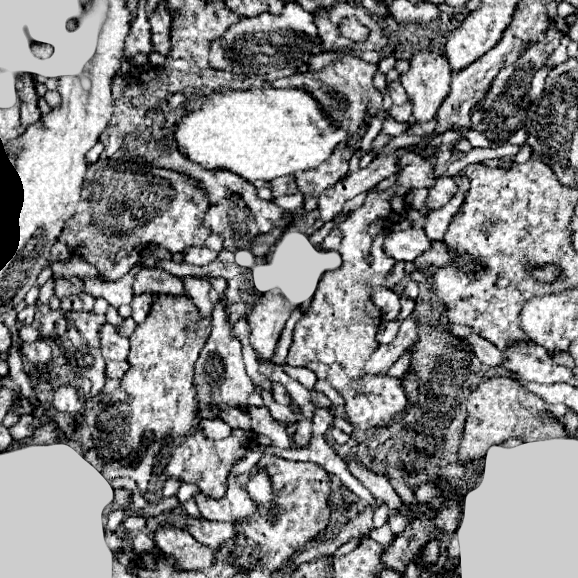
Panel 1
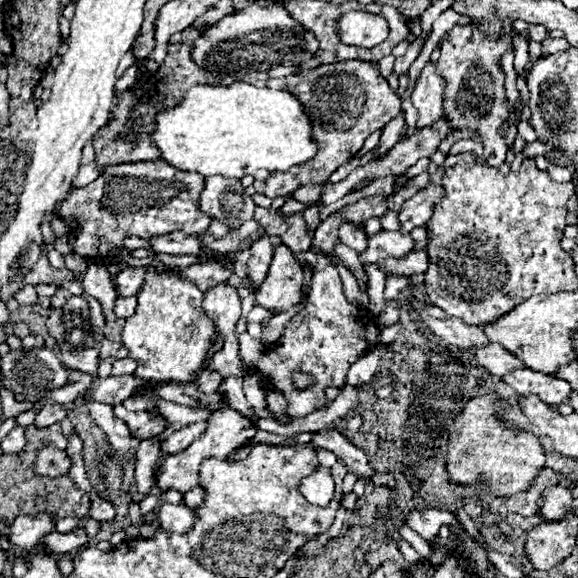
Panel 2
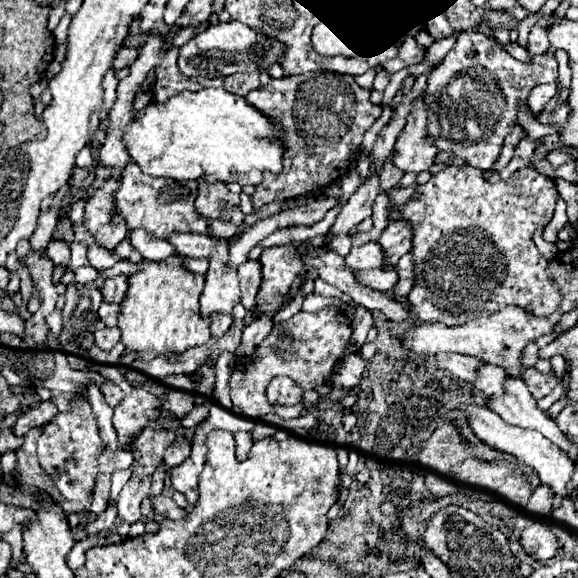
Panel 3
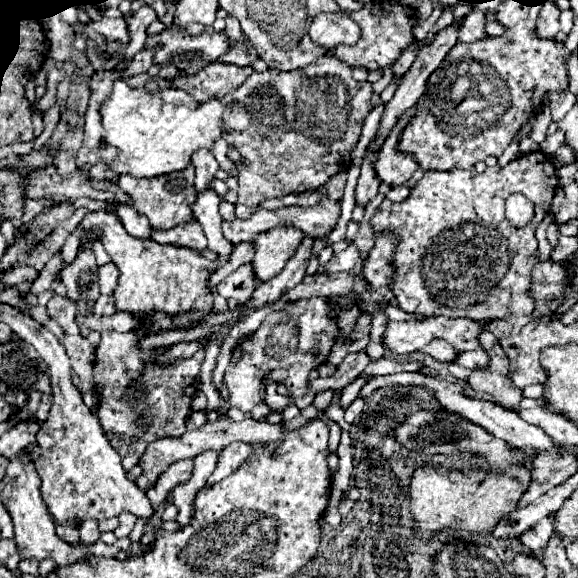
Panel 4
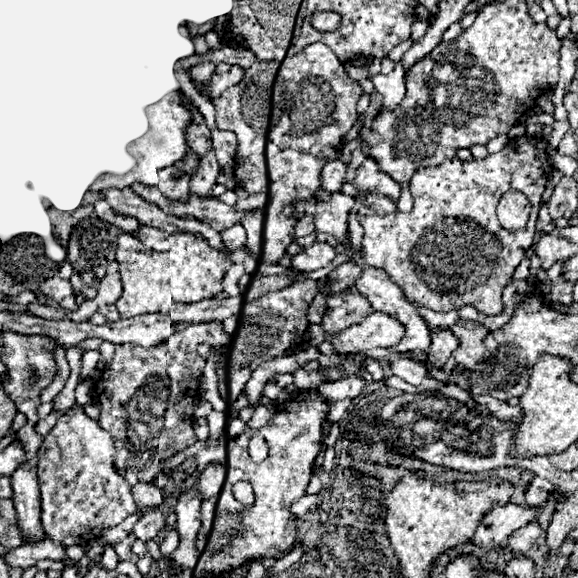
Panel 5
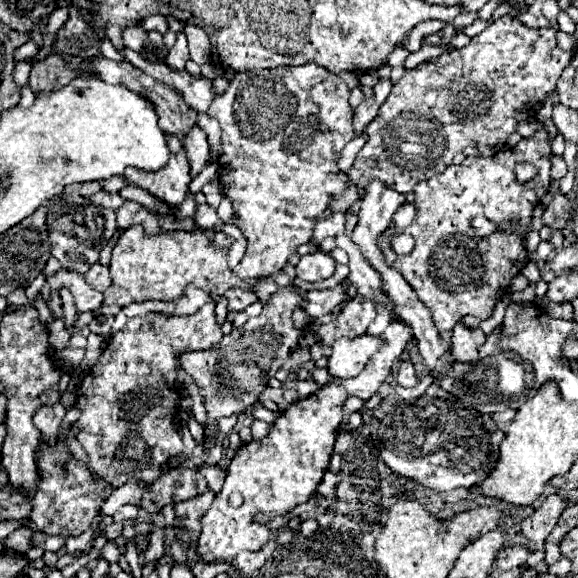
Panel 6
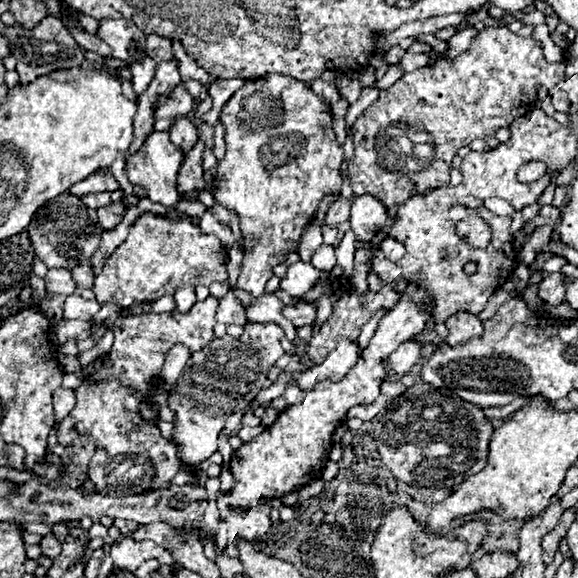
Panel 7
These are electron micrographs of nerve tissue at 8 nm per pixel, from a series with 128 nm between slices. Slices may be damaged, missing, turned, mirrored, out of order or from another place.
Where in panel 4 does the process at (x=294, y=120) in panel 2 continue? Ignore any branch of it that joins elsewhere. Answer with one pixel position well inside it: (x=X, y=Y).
(x=144, y=133)

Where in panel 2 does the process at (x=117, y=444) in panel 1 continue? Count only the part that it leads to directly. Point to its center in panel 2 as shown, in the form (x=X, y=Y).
(x=170, y=334)

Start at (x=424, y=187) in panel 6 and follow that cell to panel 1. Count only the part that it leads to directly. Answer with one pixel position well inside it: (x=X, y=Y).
(x=520, y=218)

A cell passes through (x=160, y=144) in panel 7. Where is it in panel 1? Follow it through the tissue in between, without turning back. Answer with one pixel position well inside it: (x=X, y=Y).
(x=122, y=207)

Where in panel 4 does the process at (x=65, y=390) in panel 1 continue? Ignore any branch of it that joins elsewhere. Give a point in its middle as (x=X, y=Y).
(x=10, y=445)

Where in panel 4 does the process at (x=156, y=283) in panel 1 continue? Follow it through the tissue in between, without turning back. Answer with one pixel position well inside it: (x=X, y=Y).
(x=109, y=275)

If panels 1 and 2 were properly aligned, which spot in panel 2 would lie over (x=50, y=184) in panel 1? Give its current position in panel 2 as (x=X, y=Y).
(x=45, y=186)

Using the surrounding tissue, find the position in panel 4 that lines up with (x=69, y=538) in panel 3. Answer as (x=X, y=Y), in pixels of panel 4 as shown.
(x=67, y=546)

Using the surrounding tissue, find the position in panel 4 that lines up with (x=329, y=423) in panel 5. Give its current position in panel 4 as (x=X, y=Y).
(x=339, y=433)

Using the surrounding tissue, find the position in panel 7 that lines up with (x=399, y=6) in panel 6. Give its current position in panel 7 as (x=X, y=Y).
(x=394, y=12)

